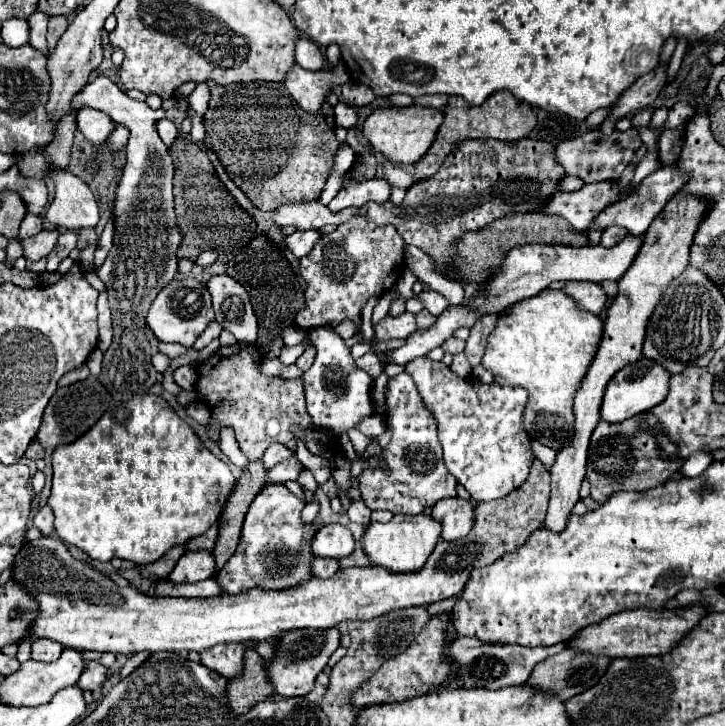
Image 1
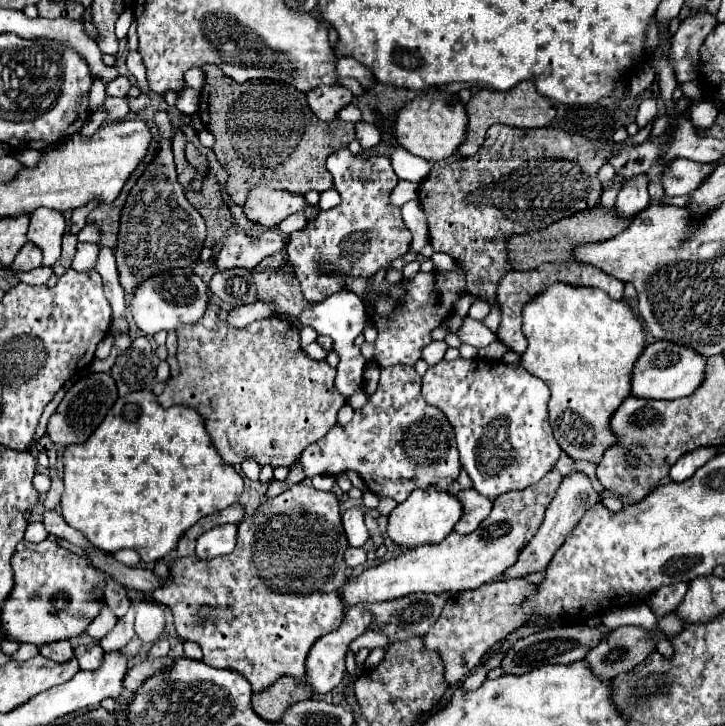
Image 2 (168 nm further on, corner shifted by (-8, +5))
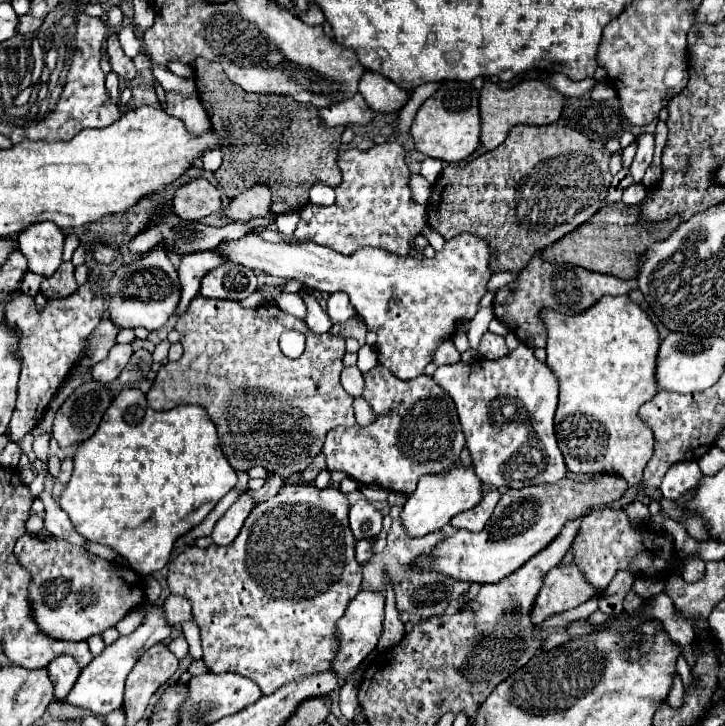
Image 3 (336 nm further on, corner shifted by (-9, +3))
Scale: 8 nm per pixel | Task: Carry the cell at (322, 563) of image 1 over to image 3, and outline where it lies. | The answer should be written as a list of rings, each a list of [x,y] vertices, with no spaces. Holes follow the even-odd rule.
[[[367,539],[359,541],[357,547],[355,547],[355,559],[363,565],[363,563],[367,563],[371,557],[373,557],[373,553],[371,553],[371,541],[367,541]]]

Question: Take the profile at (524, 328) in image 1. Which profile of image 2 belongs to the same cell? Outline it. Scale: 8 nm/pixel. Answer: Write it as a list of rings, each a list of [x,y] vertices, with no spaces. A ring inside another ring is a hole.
[[[552,283],[544,293],[526,303],[522,319],[528,349],[522,355],[520,365],[540,377],[552,391],[548,409],[554,437],[572,459],[586,459],[598,465],[604,451],[618,443],[616,435],[610,429],[610,419],[620,403],[630,395],[630,377],[634,363],[646,349],[646,333],[638,317],[624,299],[614,301],[602,289],[574,289],[572,285]]]

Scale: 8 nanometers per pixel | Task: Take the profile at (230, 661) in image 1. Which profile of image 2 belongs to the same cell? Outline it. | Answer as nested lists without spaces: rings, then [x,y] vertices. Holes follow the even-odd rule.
[[[306,483],[292,485],[288,491],[262,503],[254,521],[256,525],[240,525],[238,541],[230,555],[212,559],[198,559],[198,555],[176,557],[170,565],[172,581],[156,595],[168,593],[166,605],[172,607],[174,631],[182,641],[196,641],[200,645],[206,665],[234,669],[252,683],[254,691],[264,691],[286,675],[304,679],[306,655],[314,641],[342,623],[346,605],[342,605],[340,587],[348,579],[348,567],[344,563],[348,541],[342,527],[338,497]],[[280,513],[292,517],[292,521],[268,521]]]

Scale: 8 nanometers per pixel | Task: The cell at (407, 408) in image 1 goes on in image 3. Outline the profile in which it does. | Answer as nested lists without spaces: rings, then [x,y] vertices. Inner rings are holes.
[[[377,365],[363,377],[365,377],[363,399],[371,405],[375,421],[365,427],[361,425],[337,427],[327,433],[321,453],[325,455],[329,471],[345,471],[351,479],[359,481],[361,485],[375,485],[393,493],[411,495],[415,491],[419,477],[439,475],[457,465],[459,453],[465,447],[465,437],[457,419],[457,411],[449,395],[443,393],[439,387],[435,387],[435,381],[429,375],[419,375],[415,379],[401,381],[395,375],[391,375],[391,371],[387,371],[385,367]]]

